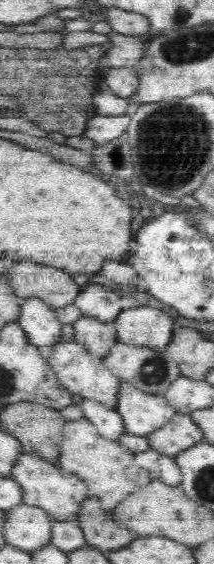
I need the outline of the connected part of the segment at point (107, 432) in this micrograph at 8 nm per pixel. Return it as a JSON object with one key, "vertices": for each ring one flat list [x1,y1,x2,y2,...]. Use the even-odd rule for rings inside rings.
{"vertices":[[88,399,81,401,80,407,83,418,95,426,101,437,118,441,126,433,123,418,115,408,108,408,98,401]]}

